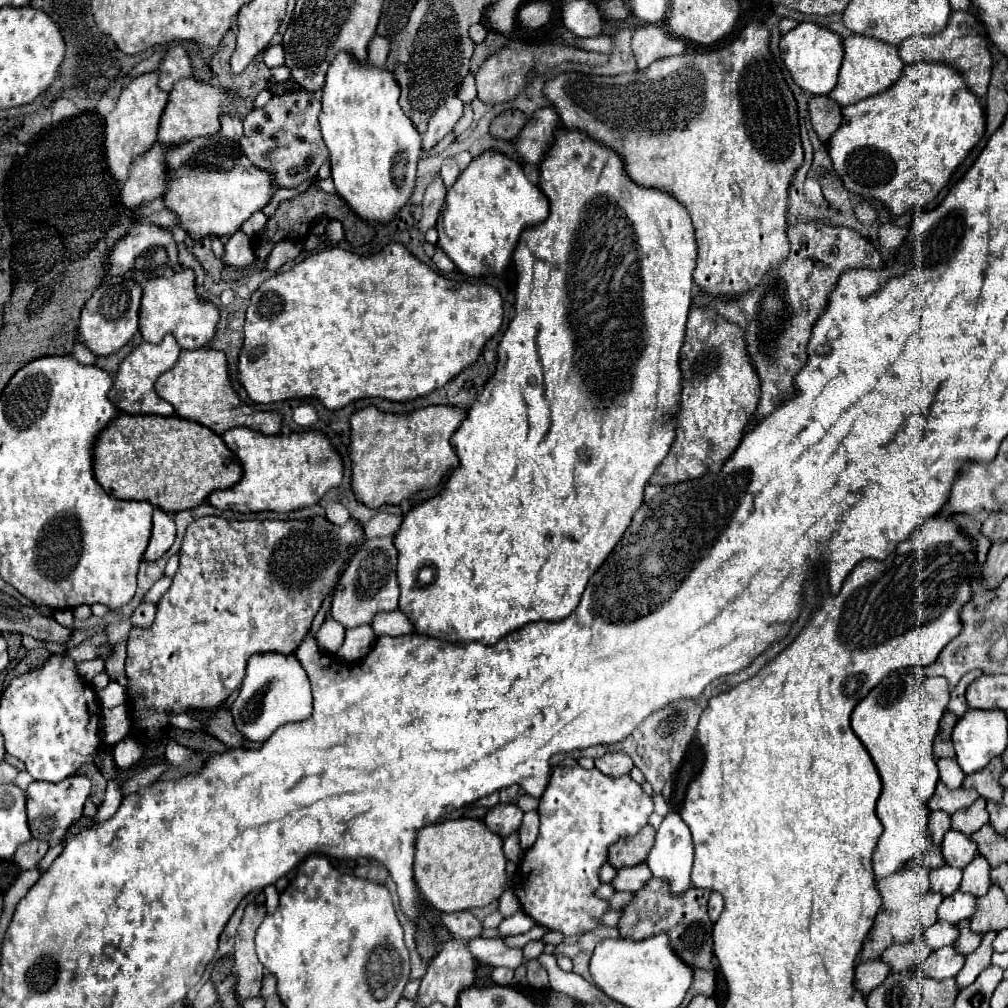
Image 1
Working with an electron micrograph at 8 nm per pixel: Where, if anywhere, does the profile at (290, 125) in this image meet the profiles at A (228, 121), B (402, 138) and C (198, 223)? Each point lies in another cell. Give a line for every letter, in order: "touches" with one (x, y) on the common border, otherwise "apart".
A: touches (242, 130)
B: touches (321, 132)
C: touches (255, 165)

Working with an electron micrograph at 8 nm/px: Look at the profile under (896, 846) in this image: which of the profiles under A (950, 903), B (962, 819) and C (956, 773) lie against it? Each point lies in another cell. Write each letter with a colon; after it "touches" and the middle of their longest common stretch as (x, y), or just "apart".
A: apart
B: apart
C: touches (938, 770)

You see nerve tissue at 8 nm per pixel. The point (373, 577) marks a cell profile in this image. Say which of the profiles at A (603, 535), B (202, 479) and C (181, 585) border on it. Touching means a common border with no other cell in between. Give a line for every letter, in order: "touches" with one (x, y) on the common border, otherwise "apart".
A: touches (396, 570)
B: apart
C: touches (343, 566)

